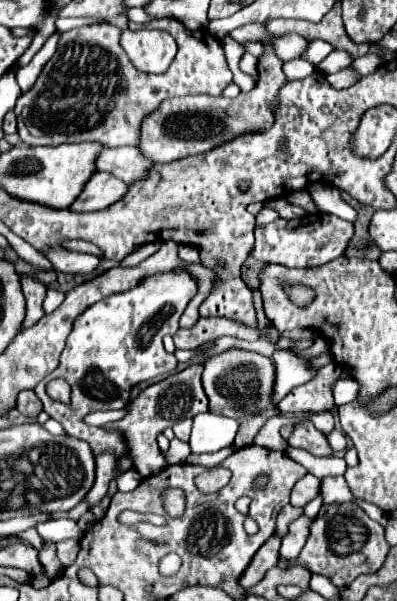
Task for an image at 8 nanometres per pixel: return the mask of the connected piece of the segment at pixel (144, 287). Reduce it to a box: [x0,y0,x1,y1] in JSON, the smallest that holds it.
[35,270,197,458]

